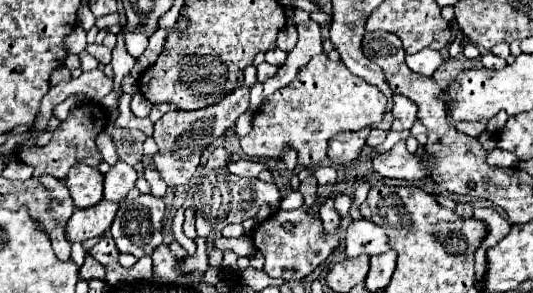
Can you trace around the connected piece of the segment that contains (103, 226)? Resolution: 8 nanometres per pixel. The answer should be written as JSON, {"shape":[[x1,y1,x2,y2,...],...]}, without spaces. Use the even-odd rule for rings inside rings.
{"shape":[[100,200,96,206,90,208,76,208,70,224,66,226,68,242,84,242,88,238,100,236,110,230,110,224,118,212,118,204]]}

